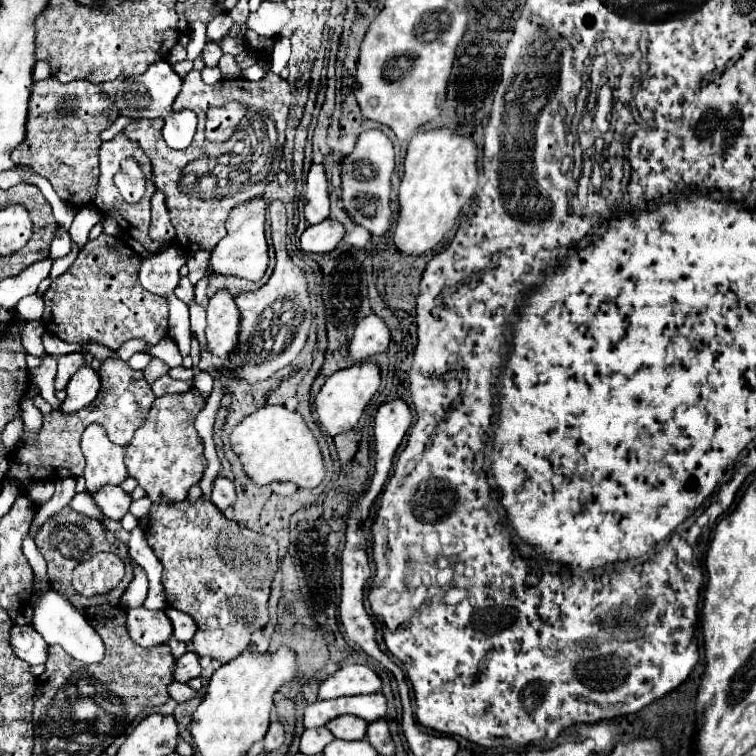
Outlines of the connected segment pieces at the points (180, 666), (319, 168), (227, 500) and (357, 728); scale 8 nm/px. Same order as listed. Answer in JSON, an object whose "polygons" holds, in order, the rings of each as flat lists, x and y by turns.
{"polygons":[[[187,651,183,657,179,657,175,661,175,671,173,671,173,681,181,681,187,683,193,677,201,675,201,665,199,665,199,657,191,651]],[[313,165,305,183,305,221,317,225,329,217,329,191,323,165]],[[217,475,213,481,213,489,211,489,211,501,219,507,225,509,229,505,235,503,235,485,233,481,229,481,223,475]],[[339,715,337,719,327,721,325,727,327,727,337,739,345,739,345,741,363,739,363,735,367,733,367,721,357,719,355,715]]]}

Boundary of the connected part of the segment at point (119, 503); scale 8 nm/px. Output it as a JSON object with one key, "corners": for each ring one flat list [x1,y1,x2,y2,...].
{"corners":[[113,485,99,487,89,495,107,519,119,521,129,511,129,505,131,505,131,497,121,487,113,487]]}

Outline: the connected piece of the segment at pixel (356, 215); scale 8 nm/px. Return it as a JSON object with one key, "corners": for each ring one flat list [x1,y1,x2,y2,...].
{"corners":[[363,131,355,149,341,161,341,201,347,215,371,235,385,235,391,227,391,173,395,169,393,143,383,131]]}

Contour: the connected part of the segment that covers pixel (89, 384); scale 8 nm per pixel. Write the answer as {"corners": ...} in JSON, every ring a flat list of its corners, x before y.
{"corners":[[81,365,67,385,67,399,63,401,61,411,73,413,83,409,85,405,91,405,99,395,99,389,101,389,99,371,89,365]]}

